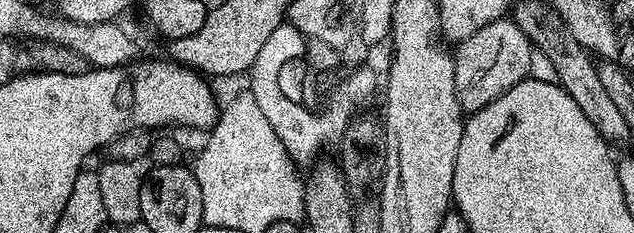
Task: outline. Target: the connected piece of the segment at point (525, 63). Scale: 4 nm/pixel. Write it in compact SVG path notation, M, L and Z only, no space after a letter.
M514 19L494 21L481 27L481 31L458 42L456 49L459 50L453 53L455 86L464 114L476 113L481 107L493 103L493 99L505 95L505 91L517 87L517 83L528 80L533 46Z

